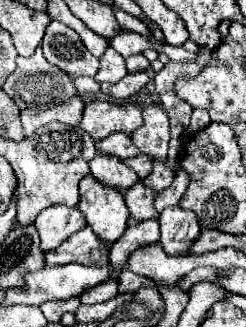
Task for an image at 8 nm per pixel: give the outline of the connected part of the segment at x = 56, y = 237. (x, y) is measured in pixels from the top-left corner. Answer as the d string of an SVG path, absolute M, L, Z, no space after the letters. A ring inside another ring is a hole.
M61 204L45 208L35 220L35 228L41 240L39 248L43 252L49 252L85 226L85 218L77 208L67 208Z

